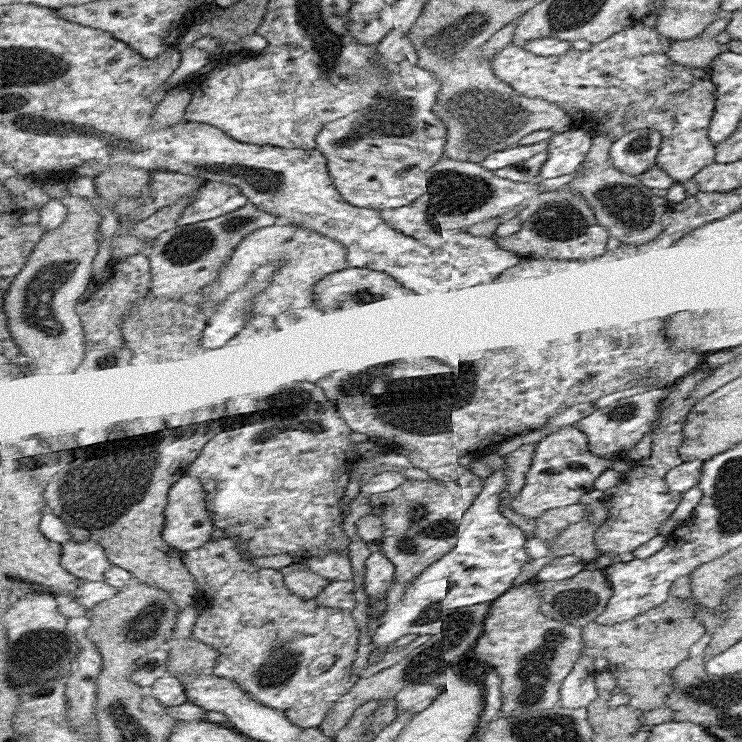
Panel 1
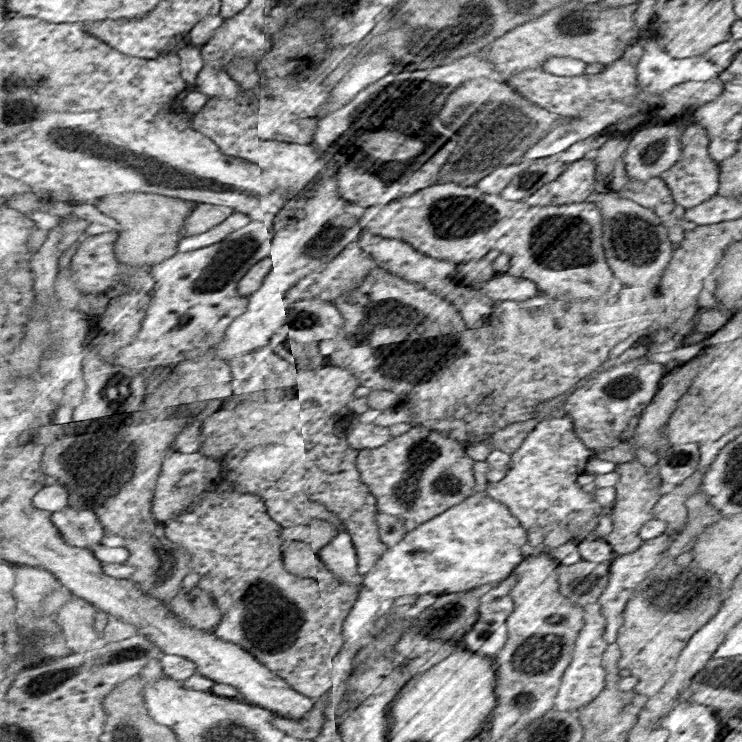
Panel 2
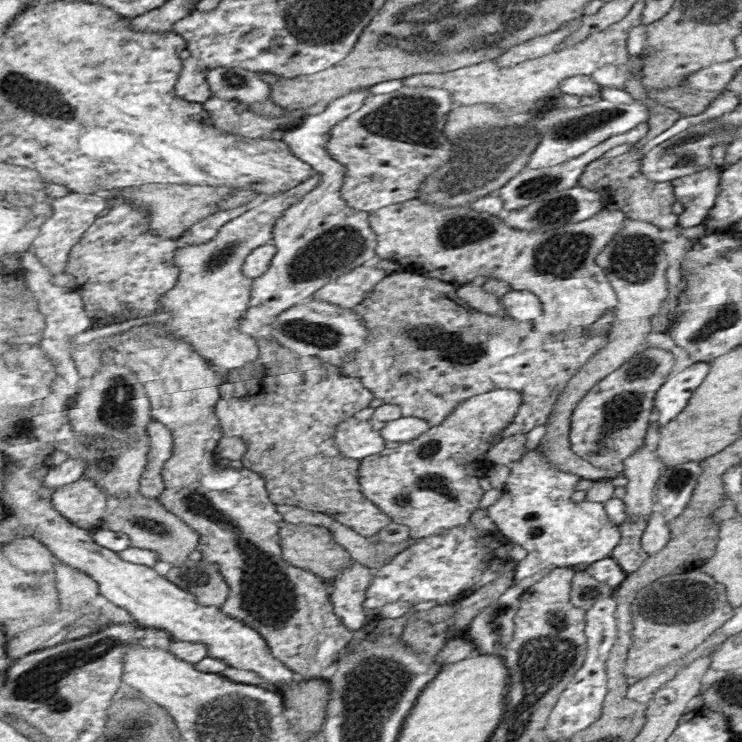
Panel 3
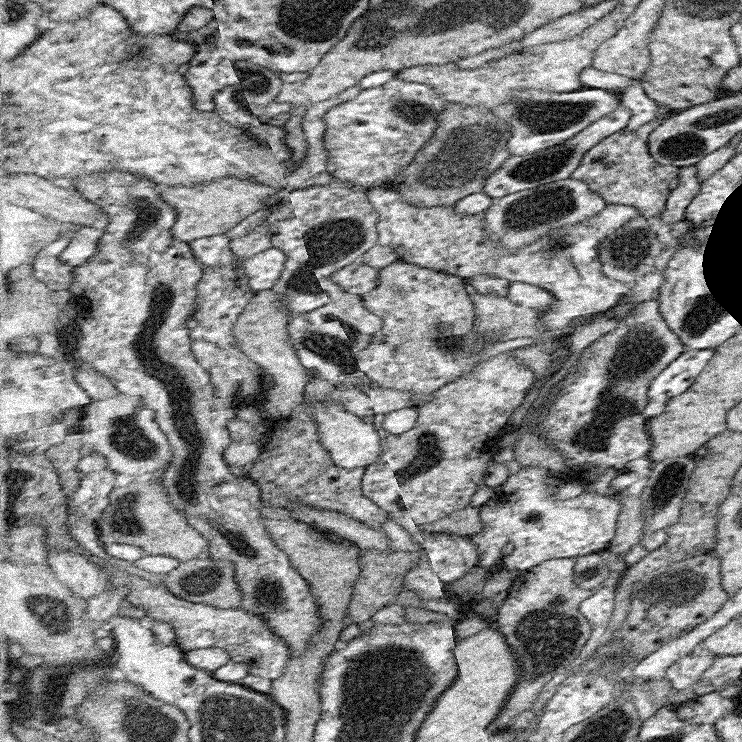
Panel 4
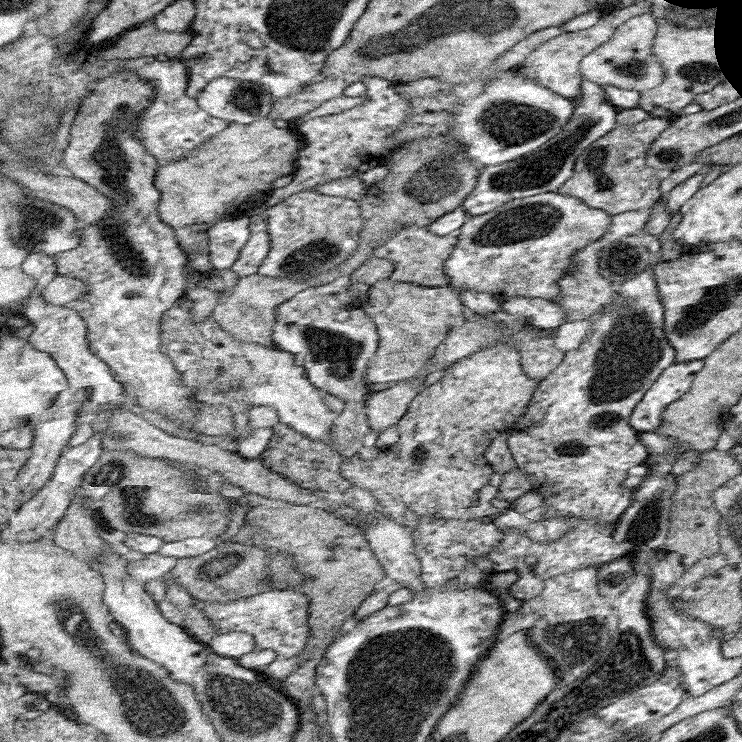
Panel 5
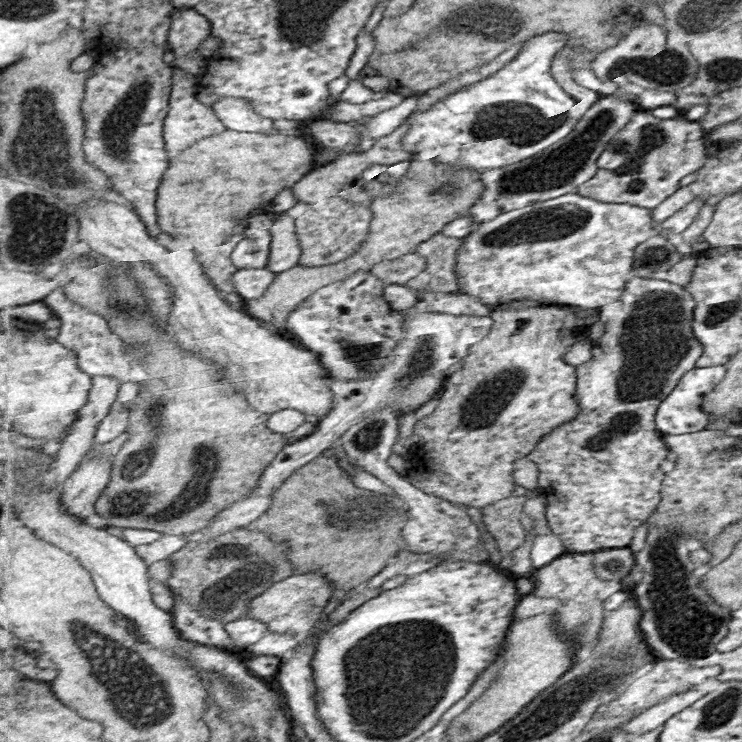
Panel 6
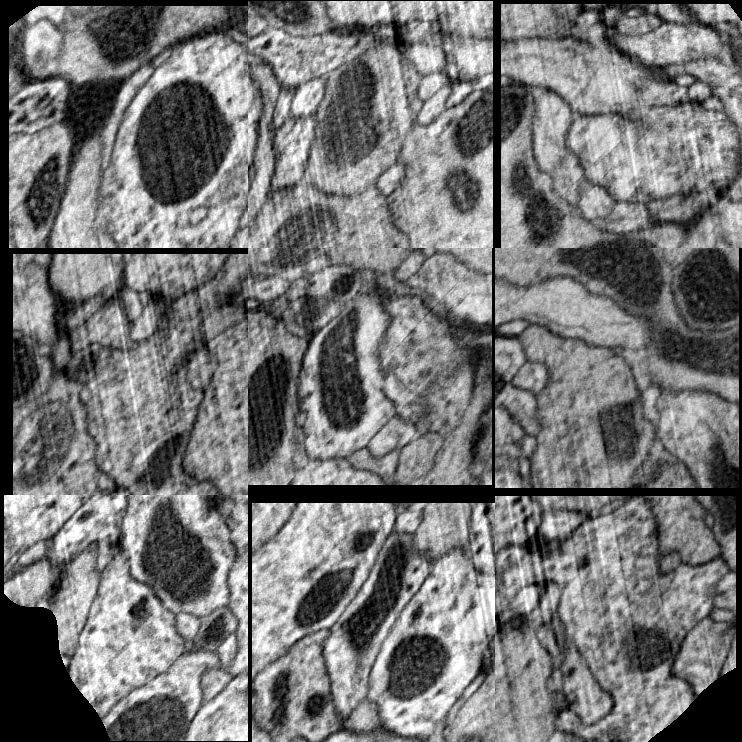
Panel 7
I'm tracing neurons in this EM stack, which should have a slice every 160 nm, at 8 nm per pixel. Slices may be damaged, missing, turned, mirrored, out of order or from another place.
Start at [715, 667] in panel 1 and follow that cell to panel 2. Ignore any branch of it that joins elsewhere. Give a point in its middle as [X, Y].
[741, 639]

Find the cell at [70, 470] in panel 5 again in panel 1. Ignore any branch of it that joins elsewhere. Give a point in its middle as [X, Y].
[88, 560]

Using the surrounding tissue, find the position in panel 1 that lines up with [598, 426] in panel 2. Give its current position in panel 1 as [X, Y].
[602, 449]

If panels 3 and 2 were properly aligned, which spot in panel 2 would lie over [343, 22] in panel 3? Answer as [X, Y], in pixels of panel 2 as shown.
[342, 9]

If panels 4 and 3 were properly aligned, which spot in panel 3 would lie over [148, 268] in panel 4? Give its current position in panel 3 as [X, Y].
[144, 256]

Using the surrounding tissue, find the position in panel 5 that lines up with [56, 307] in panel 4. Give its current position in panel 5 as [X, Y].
[37, 292]

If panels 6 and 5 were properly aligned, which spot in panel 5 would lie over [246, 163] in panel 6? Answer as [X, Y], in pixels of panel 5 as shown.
[242, 156]

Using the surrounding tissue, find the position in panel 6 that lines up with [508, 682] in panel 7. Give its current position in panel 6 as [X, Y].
[431, 40]

